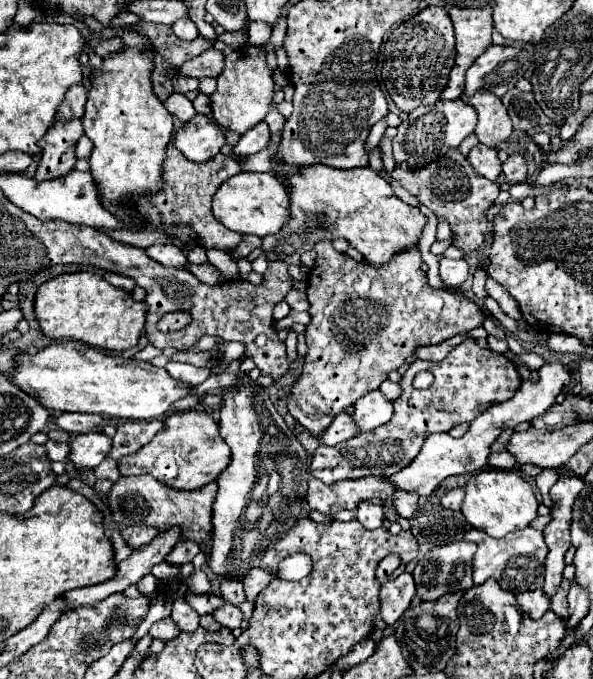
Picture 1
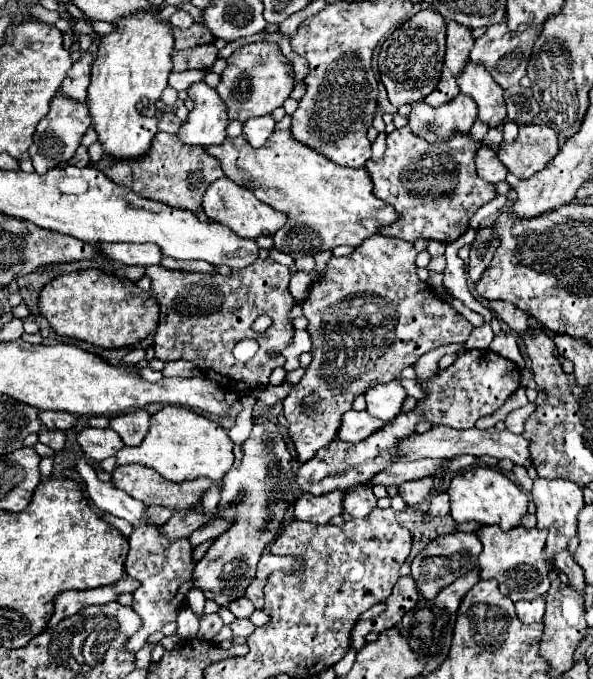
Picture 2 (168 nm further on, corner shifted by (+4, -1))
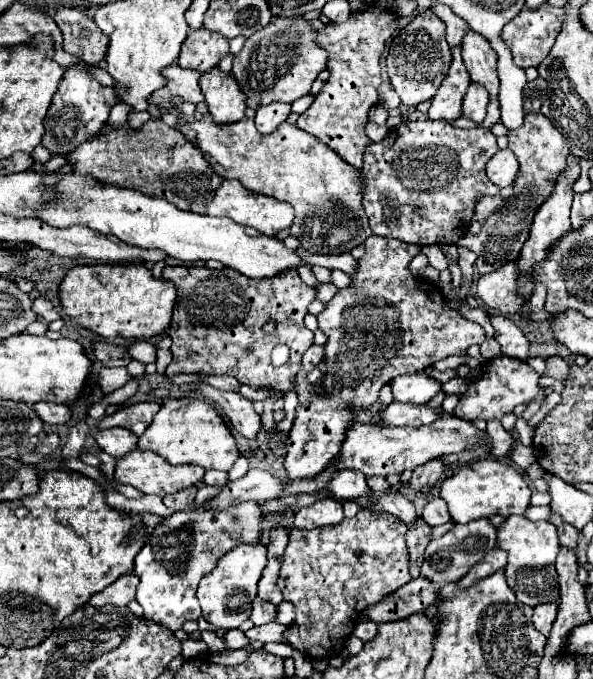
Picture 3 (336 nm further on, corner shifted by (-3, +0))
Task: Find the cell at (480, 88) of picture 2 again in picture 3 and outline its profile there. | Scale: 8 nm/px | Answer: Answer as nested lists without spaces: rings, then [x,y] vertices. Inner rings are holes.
[[[469,30],[461,44],[461,56],[471,74],[471,80],[483,84],[489,90],[491,98],[497,98],[499,94],[499,78],[495,68],[497,54],[487,42],[487,38]]]

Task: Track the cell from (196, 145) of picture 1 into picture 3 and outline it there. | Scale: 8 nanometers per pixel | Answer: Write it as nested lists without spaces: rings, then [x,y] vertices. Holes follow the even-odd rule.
[[[215,66],[201,76],[199,86],[215,122],[231,124],[245,116],[247,96],[239,90],[233,74],[227,74]]]

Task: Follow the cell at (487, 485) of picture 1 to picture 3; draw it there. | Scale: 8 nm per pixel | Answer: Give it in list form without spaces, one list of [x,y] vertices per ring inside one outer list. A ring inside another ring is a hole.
[[[483,458],[477,460],[469,466],[461,466],[457,474],[451,478],[445,478],[439,488],[439,496],[447,502],[449,514],[453,522],[457,524],[467,524],[477,518],[489,518],[489,516],[513,516],[513,514],[525,514],[529,500],[531,500],[531,490],[523,476],[505,460],[495,460],[495,458]]]

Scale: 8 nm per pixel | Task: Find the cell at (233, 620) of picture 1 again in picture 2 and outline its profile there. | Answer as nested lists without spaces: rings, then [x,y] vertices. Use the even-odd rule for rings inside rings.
[[[236,619],[234,623],[230,623],[230,629],[236,637],[248,637],[256,627],[248,619]]]

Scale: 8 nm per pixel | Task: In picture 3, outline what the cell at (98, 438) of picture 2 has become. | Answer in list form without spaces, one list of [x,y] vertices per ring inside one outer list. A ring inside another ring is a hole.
[[[109,428],[109,430],[99,432],[95,440],[99,442],[101,450],[105,450],[107,454],[111,454],[115,458],[121,458],[127,452],[137,448],[139,436],[131,434],[129,430],[123,430],[123,428]]]

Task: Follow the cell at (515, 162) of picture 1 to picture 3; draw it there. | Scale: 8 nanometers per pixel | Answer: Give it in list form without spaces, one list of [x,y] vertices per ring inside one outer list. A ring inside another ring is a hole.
[[[531,112],[525,116],[525,122],[521,128],[507,132],[509,148],[515,152],[521,168],[513,182],[513,202],[515,204],[503,204],[499,210],[495,210],[483,224],[479,234],[467,232],[457,246],[465,246],[477,254],[477,272],[489,274],[499,270],[503,264],[519,258],[519,252],[529,238],[531,222],[535,216],[535,210],[547,200],[547,194],[555,188],[555,178],[567,168],[567,156],[569,156],[569,144],[563,138],[563,134],[541,114]]]

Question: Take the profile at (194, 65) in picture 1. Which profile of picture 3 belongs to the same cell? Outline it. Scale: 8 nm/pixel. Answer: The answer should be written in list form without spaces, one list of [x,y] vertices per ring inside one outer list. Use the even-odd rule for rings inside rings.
[[[207,28],[191,30],[183,42],[177,64],[181,68],[191,68],[201,74],[209,72],[219,64],[223,56],[229,54],[229,40],[219,32],[211,32]]]

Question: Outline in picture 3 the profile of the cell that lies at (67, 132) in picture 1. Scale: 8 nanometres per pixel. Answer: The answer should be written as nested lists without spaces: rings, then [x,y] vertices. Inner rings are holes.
[[[79,62],[79,66],[67,68],[51,100],[51,106],[45,118],[45,136],[41,142],[51,154],[69,154],[81,142],[95,136],[105,126],[111,108],[119,102],[119,98],[115,98],[115,90],[99,84],[93,78],[93,74],[87,72],[87,68],[97,68],[97,66]]]

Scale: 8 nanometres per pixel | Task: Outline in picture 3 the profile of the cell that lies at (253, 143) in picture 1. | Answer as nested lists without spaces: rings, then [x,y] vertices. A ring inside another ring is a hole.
[[[271,102],[267,106],[261,106],[255,116],[257,130],[261,134],[271,134],[281,122],[287,120],[291,114],[291,104],[281,104],[281,102]]]

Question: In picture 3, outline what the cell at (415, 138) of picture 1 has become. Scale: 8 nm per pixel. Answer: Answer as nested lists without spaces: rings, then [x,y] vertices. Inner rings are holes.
[[[473,82],[465,94],[465,100],[463,100],[463,116],[481,124],[487,114],[487,104],[489,104],[487,90],[483,90],[483,86]]]

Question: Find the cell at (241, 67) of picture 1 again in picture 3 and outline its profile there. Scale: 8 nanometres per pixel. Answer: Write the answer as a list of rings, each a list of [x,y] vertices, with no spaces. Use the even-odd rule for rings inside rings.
[[[273,16],[271,20],[263,30],[247,38],[245,48],[233,60],[233,76],[247,94],[247,106],[255,110],[271,102],[291,104],[309,94],[319,72],[327,68],[327,52],[315,44],[317,30],[305,16]]]

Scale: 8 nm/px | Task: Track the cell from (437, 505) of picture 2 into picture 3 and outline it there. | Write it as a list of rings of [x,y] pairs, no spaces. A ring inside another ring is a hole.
[[[439,496],[431,498],[431,500],[425,504],[421,516],[423,516],[425,524],[429,524],[429,526],[441,526],[441,524],[445,524],[445,522],[451,522],[447,504],[445,504]]]

